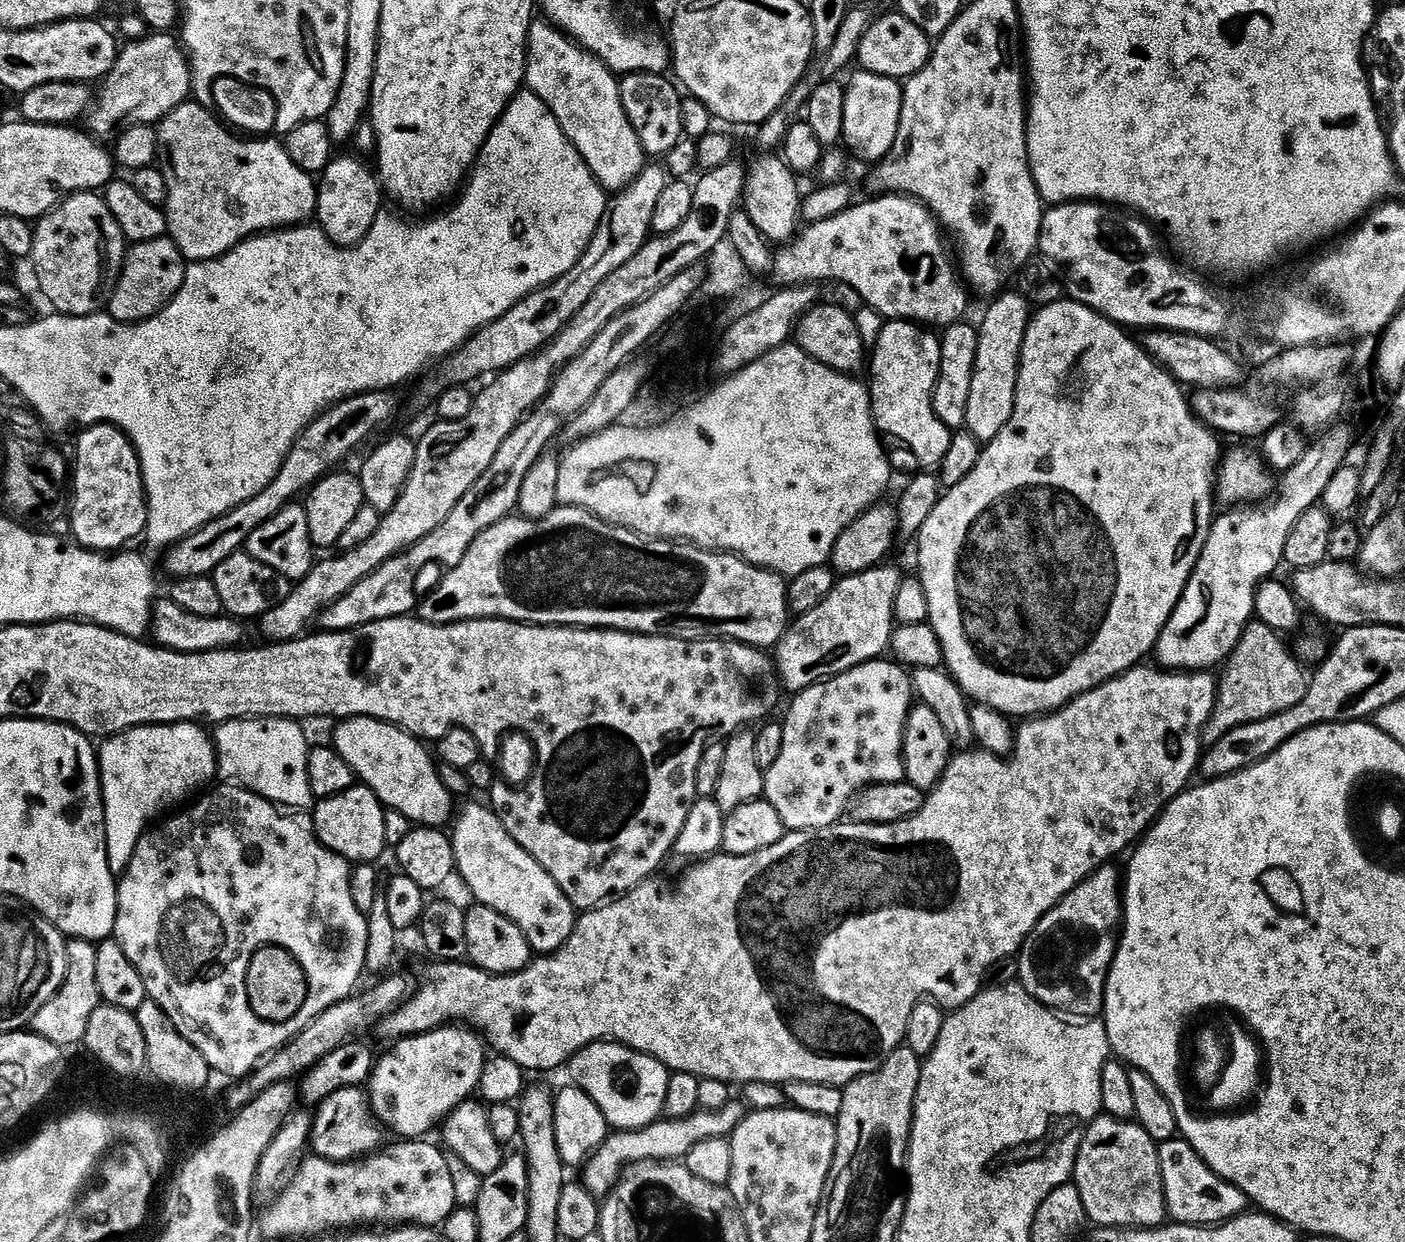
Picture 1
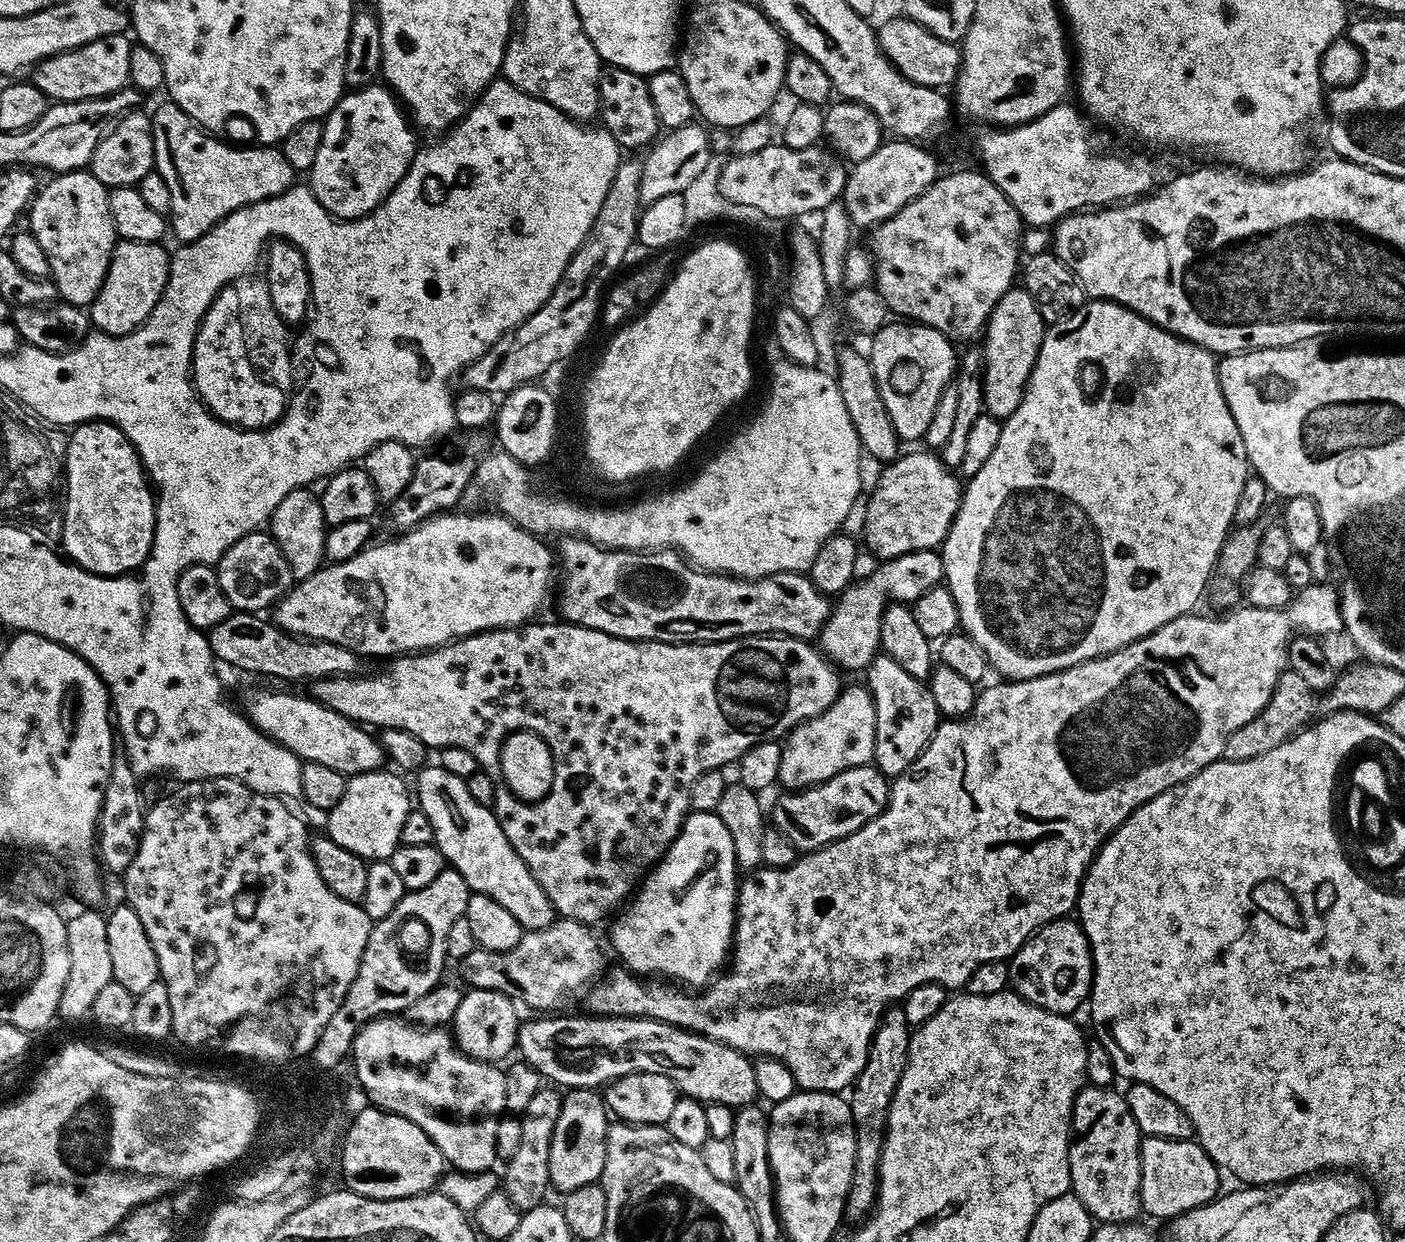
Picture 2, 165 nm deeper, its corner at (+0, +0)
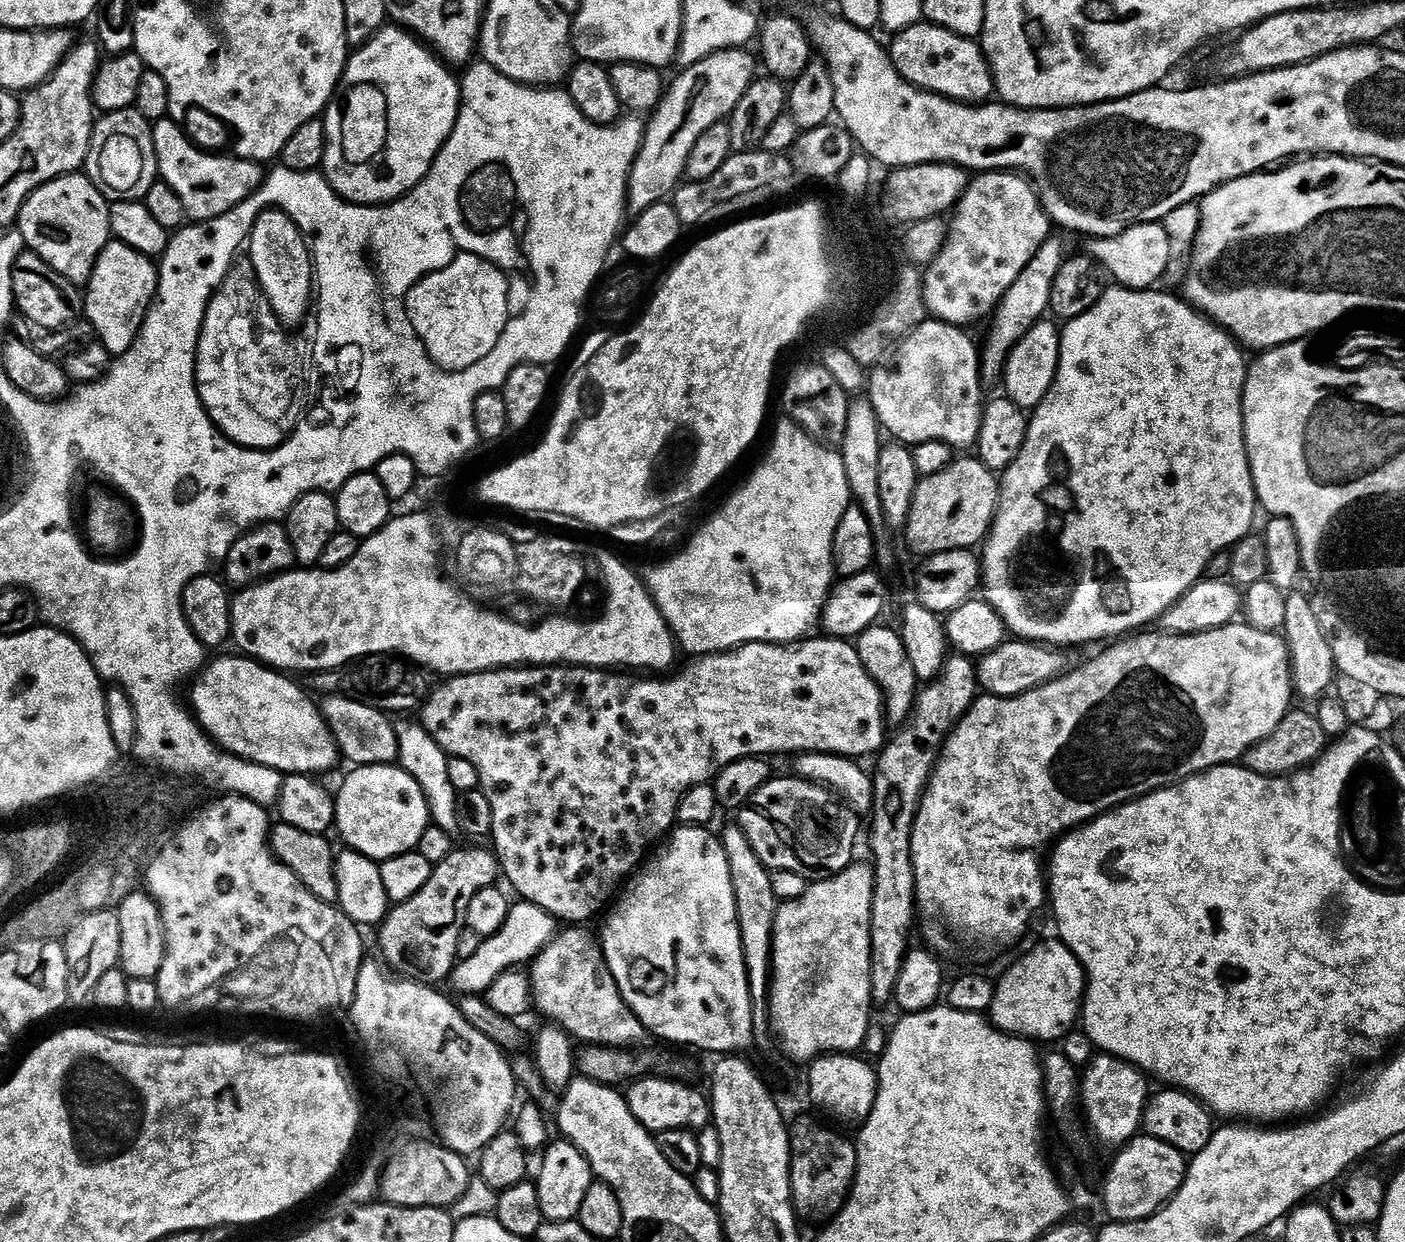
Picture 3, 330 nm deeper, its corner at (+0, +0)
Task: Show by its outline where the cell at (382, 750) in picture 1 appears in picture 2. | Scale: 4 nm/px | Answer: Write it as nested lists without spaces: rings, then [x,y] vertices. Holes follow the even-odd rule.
[[[252,692],[245,698],[242,712],[252,727],[293,752],[301,761],[330,766],[330,770],[338,770],[345,778],[375,772],[383,765],[380,763],[385,763],[381,743],[372,738],[371,731],[322,706],[314,698],[307,699],[287,696],[284,692]]]

